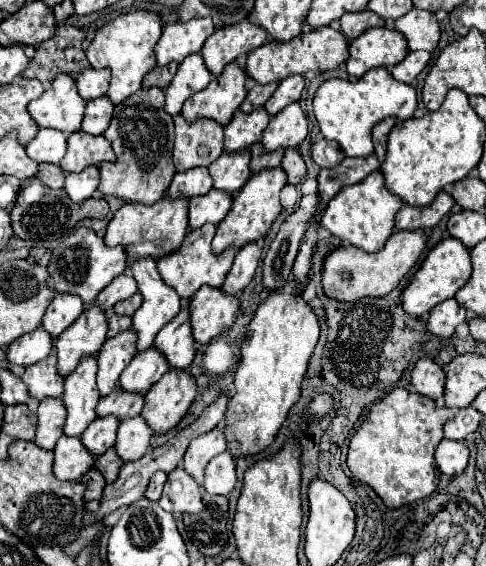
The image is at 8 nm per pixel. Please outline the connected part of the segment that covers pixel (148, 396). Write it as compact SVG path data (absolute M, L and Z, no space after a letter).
M168 370L150 388L150 392L144 394L144 408L140 416L154 434L166 434L178 426L196 394L196 382L188 372Z

